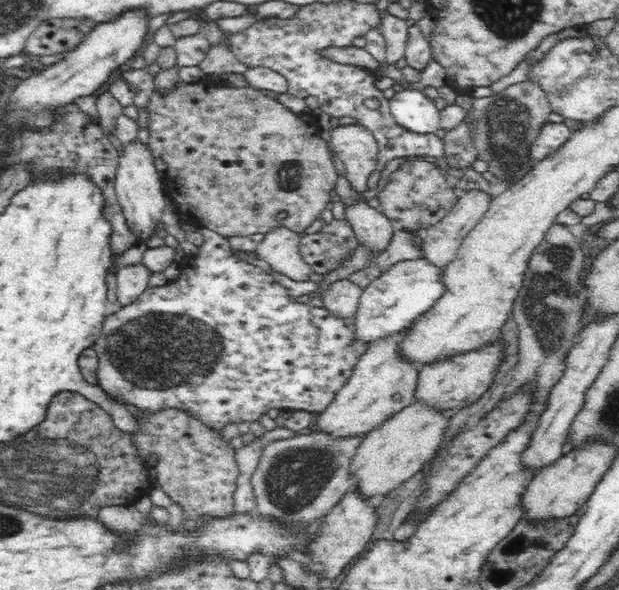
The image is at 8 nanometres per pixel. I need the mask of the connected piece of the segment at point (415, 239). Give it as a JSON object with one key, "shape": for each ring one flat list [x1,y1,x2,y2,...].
{"shape":[[402,226,395,227,388,246,377,253,366,269,352,274,349,280,364,289,373,280,380,278,382,274,390,270,394,264,406,260,420,260,423,258,422,242,423,233,419,232,419,228,412,231]]}

